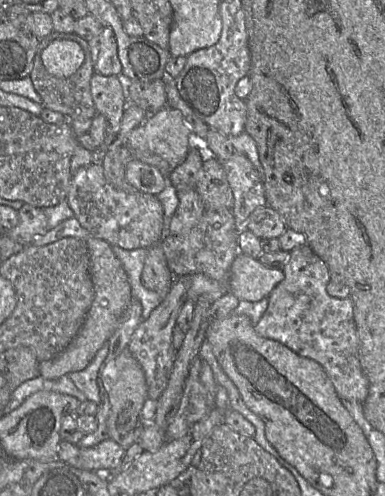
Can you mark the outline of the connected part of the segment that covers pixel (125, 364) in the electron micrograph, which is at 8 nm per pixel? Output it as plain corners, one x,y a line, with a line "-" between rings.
126,349
114,360
105,361
100,369
100,379
107,391
111,406
107,420
109,438
127,450
131,445
137,443
145,425
142,418
142,408
148,396
144,371

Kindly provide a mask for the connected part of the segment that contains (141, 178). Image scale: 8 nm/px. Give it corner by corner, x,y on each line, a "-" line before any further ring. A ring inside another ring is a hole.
137,159
128,162
125,177
130,185
145,194
157,196
165,187
164,173

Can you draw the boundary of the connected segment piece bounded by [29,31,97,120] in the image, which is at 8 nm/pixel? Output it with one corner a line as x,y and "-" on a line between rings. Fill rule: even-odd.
53,31
49,35
41,39
36,50
33,61
33,68
29,74
29,77
36,92
40,95
42,99
41,105
43,106
43,108
59,112
63,114
68,120
93,119
97,114
90,90
90,81
94,73
95,71
92,64
92,57
88,41
85,38
75,34
74,32
63,33
-
58,38
65,38
77,42
82,47
85,55
84,62
80,66
80,68
74,74
67,78
57,78
49,74
41,60
42,51
51,42

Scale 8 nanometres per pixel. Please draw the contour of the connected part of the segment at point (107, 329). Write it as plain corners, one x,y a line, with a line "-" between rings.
89,237
86,244
90,254
90,277
94,287
94,299
85,321
71,343
54,358
39,363
39,373
46,379
55,379
84,370
97,351
109,340
125,309
132,300
131,286
121,261
112,246
101,238

